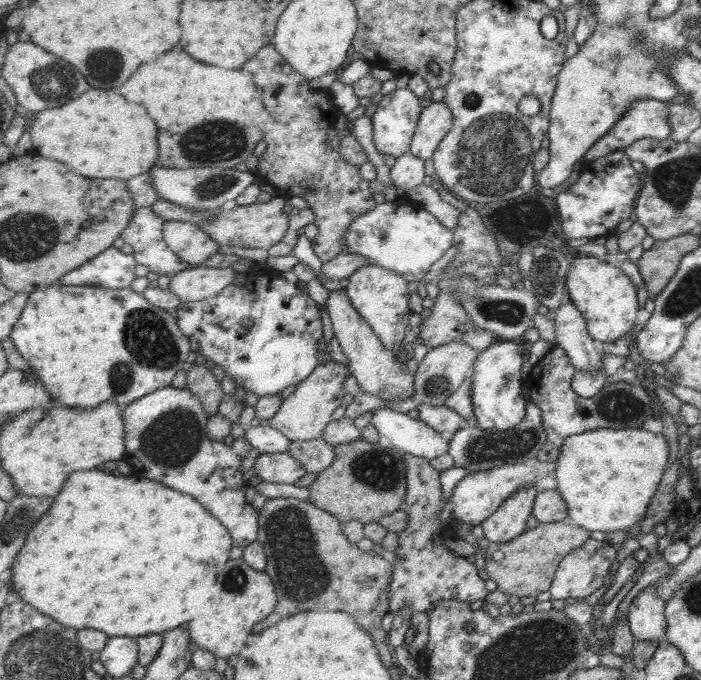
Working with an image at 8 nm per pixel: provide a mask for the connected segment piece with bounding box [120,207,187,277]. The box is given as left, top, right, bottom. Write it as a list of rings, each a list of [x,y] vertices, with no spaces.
[[[137,207],[130,226],[124,229],[120,237],[132,246],[136,264],[144,265],[158,275],[173,277],[187,266],[164,241],[162,226],[166,221],[150,207]]]

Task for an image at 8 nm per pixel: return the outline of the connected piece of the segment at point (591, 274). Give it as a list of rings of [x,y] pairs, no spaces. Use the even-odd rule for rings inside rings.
[[[578,254],[571,262],[572,269],[566,276],[567,296],[578,307],[580,314],[584,315],[591,337],[598,345],[624,337],[626,332],[632,330],[638,316],[636,286],[615,262],[600,261],[584,254]]]

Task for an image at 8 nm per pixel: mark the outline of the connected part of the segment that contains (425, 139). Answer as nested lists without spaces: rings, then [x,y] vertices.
[[[443,101],[424,107],[410,143],[409,153],[424,161],[432,159],[434,150],[451,129],[453,116]]]

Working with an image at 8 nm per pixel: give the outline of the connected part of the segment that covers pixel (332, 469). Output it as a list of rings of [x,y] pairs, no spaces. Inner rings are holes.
[[[363,439],[334,445],[334,462],[317,474],[308,487],[311,502],[332,513],[340,524],[352,519],[362,523],[378,522],[384,515],[403,507],[407,494],[406,462],[402,454],[386,442],[370,444]]]

